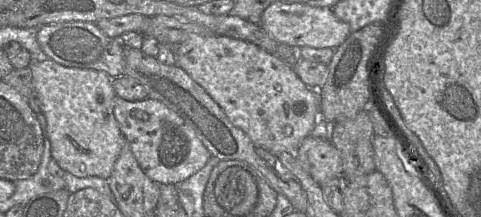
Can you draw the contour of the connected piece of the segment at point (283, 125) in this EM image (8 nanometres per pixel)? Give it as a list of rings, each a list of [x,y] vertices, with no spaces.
[[[190,35],[174,50],[176,64],[186,71],[222,108],[233,125],[242,129],[255,147],[272,153],[296,152],[301,141],[311,135],[320,115],[318,90],[304,84],[292,66],[259,46],[222,35]]]

